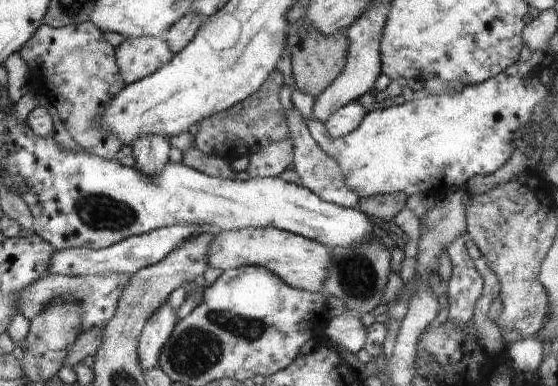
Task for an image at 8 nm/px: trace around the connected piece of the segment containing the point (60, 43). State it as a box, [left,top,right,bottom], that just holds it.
[19,21,127,160]

